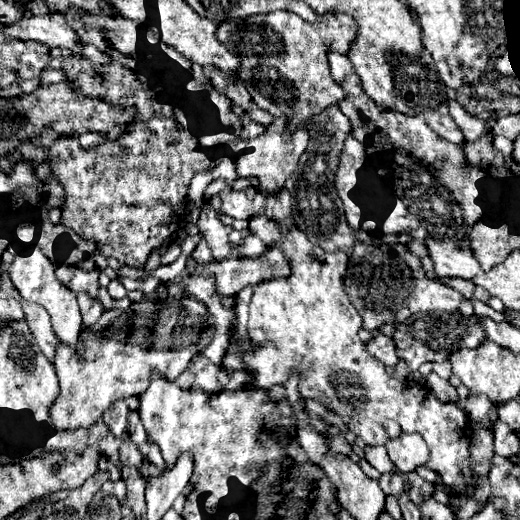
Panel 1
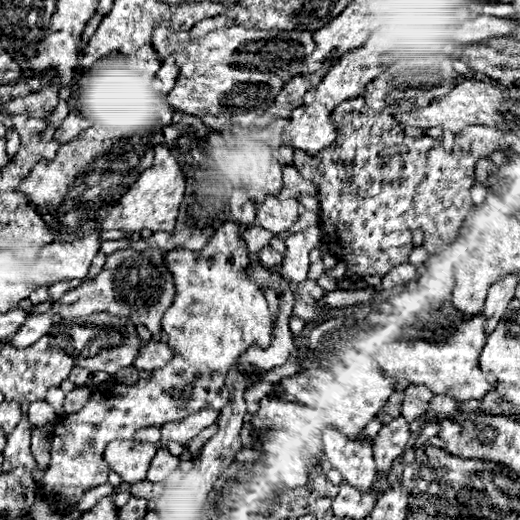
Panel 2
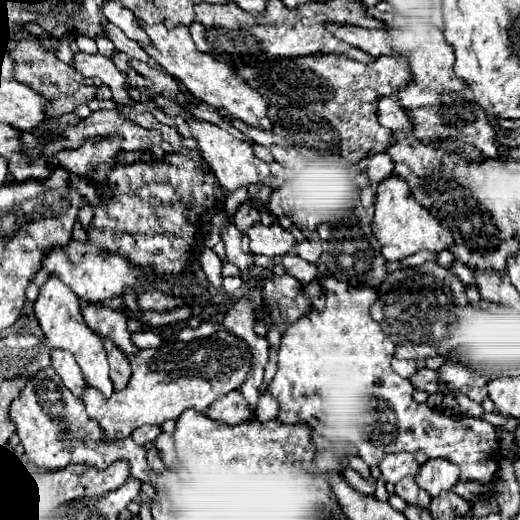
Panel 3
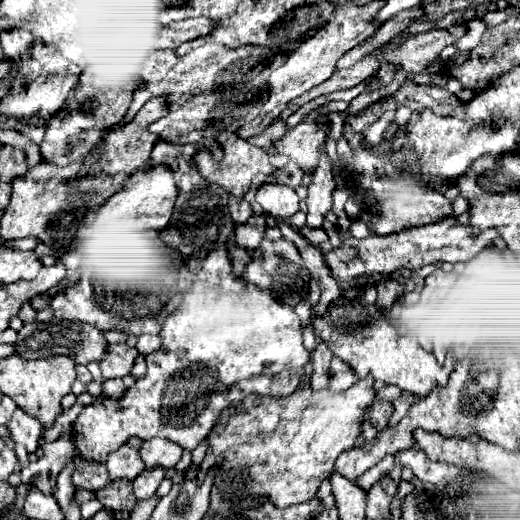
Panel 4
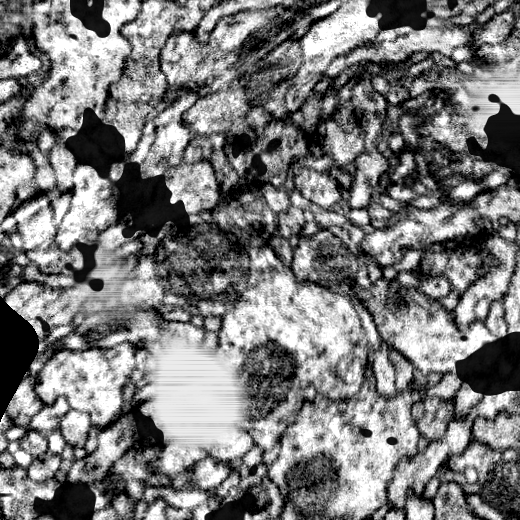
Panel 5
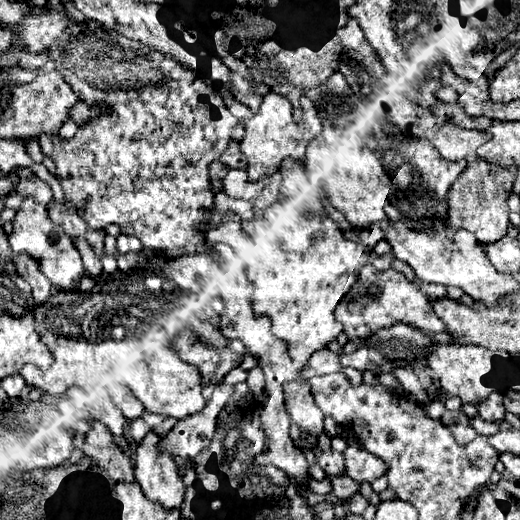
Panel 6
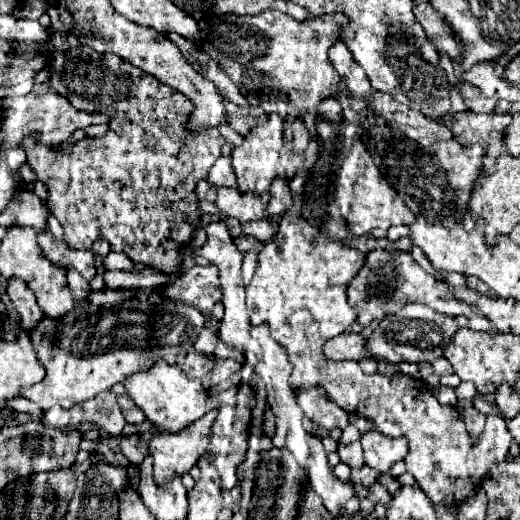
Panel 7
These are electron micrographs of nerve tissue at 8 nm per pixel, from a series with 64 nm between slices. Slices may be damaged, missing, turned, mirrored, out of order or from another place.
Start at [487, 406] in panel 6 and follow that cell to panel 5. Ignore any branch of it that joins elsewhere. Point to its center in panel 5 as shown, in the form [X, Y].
[75, 425]

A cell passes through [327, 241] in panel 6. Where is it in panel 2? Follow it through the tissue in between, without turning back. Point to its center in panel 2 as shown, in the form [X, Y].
[229, 309]

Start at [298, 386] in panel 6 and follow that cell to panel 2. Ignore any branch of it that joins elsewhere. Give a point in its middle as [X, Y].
[183, 432]

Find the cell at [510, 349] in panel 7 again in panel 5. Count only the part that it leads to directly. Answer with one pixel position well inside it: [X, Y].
[92, 379]

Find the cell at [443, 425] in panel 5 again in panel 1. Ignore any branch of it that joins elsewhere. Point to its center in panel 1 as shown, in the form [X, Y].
[134, 431]

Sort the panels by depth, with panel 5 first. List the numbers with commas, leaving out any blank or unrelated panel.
5, 4, 3, 1, 2, 7, 6

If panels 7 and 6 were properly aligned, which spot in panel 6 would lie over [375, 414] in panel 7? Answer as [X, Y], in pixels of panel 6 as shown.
[362, 430]

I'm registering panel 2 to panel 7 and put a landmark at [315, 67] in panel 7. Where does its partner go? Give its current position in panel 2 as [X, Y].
[197, 77]

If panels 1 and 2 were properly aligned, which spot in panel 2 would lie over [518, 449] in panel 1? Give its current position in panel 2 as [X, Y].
[3, 457]

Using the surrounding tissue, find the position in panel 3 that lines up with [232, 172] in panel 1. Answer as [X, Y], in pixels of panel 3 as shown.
[258, 208]

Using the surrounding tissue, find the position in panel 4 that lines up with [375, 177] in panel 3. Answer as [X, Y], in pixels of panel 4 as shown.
[175, 152]

